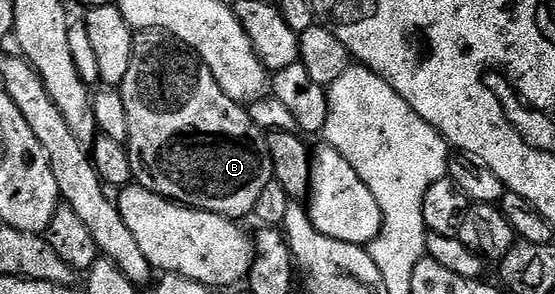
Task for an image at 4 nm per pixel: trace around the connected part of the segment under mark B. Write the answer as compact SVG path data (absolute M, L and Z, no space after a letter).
M137 31L132 37L132 56L130 57L130 69L126 69L126 77L118 88L119 95L124 99L126 121L129 125L126 146L130 165L135 182L153 191L155 195L161 195L164 199L185 207L195 207L197 211L209 211L215 215L224 215L233 221L243 220L243 215L251 216L258 205L258 197L266 185L274 182L272 173L272 158L268 148L268 135L254 123L248 115L248 107L235 103L218 85L218 81L206 64L200 62L199 58L189 48L185 47L175 35L169 35L167 31Z

